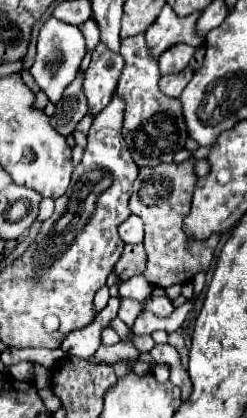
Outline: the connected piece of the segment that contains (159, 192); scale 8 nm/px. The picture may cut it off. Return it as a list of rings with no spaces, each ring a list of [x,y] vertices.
[[[194,158],[180,162],[180,164],[160,164],[156,168],[142,168],[136,182],[134,182],[134,194],[130,198],[130,210],[132,214],[140,216],[144,222],[144,246],[148,254],[146,262],[146,280],[152,286],[172,286],[172,284],[184,284],[192,280],[198,272],[206,272],[214,250],[218,244],[218,236],[210,236],[204,242],[190,242],[184,234],[184,216],[190,212],[190,200],[196,186],[196,174],[194,174]]]

